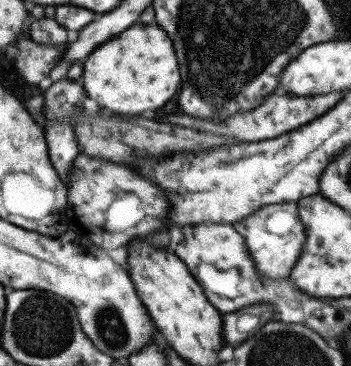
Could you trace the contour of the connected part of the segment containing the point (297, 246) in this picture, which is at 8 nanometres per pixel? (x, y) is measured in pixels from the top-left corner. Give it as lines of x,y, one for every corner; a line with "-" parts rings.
298,201
275,203
261,208
246,220
235,223
234,228
239,228
238,232
246,239
262,278
279,280
291,276
297,260
303,254
303,244
307,242
307,228
300,212

